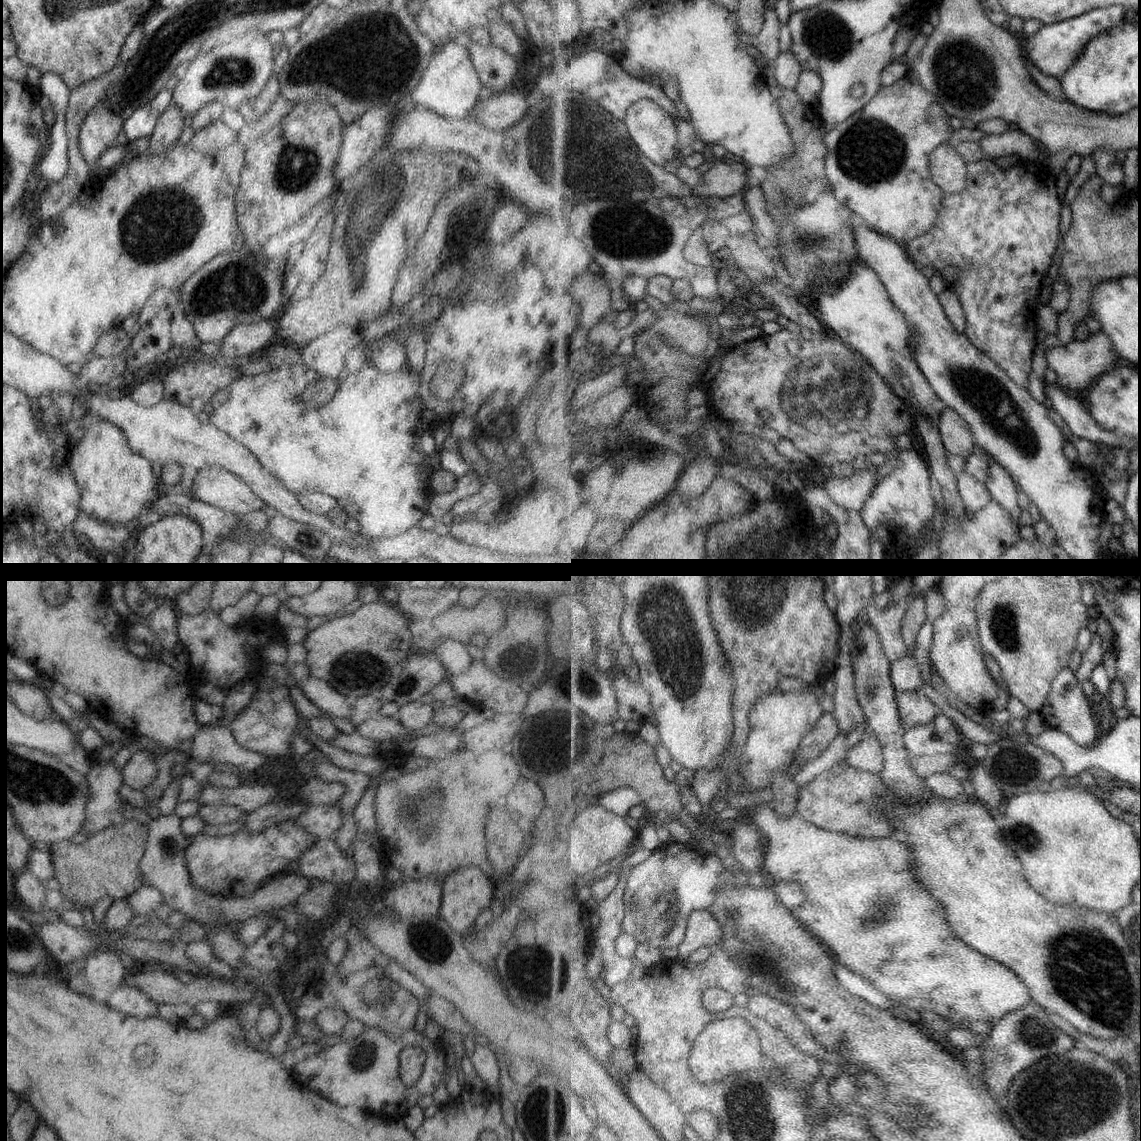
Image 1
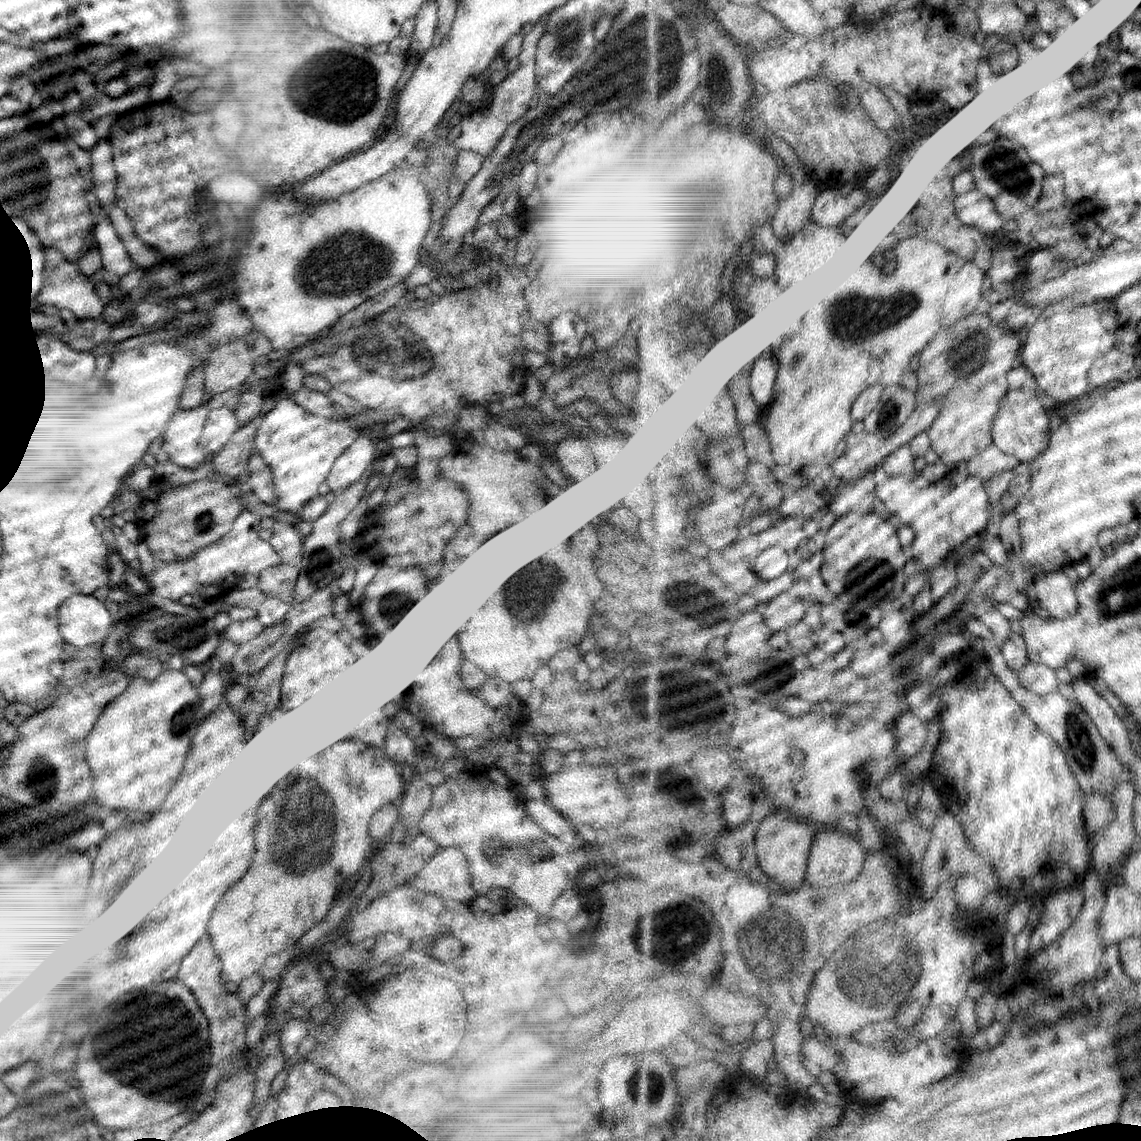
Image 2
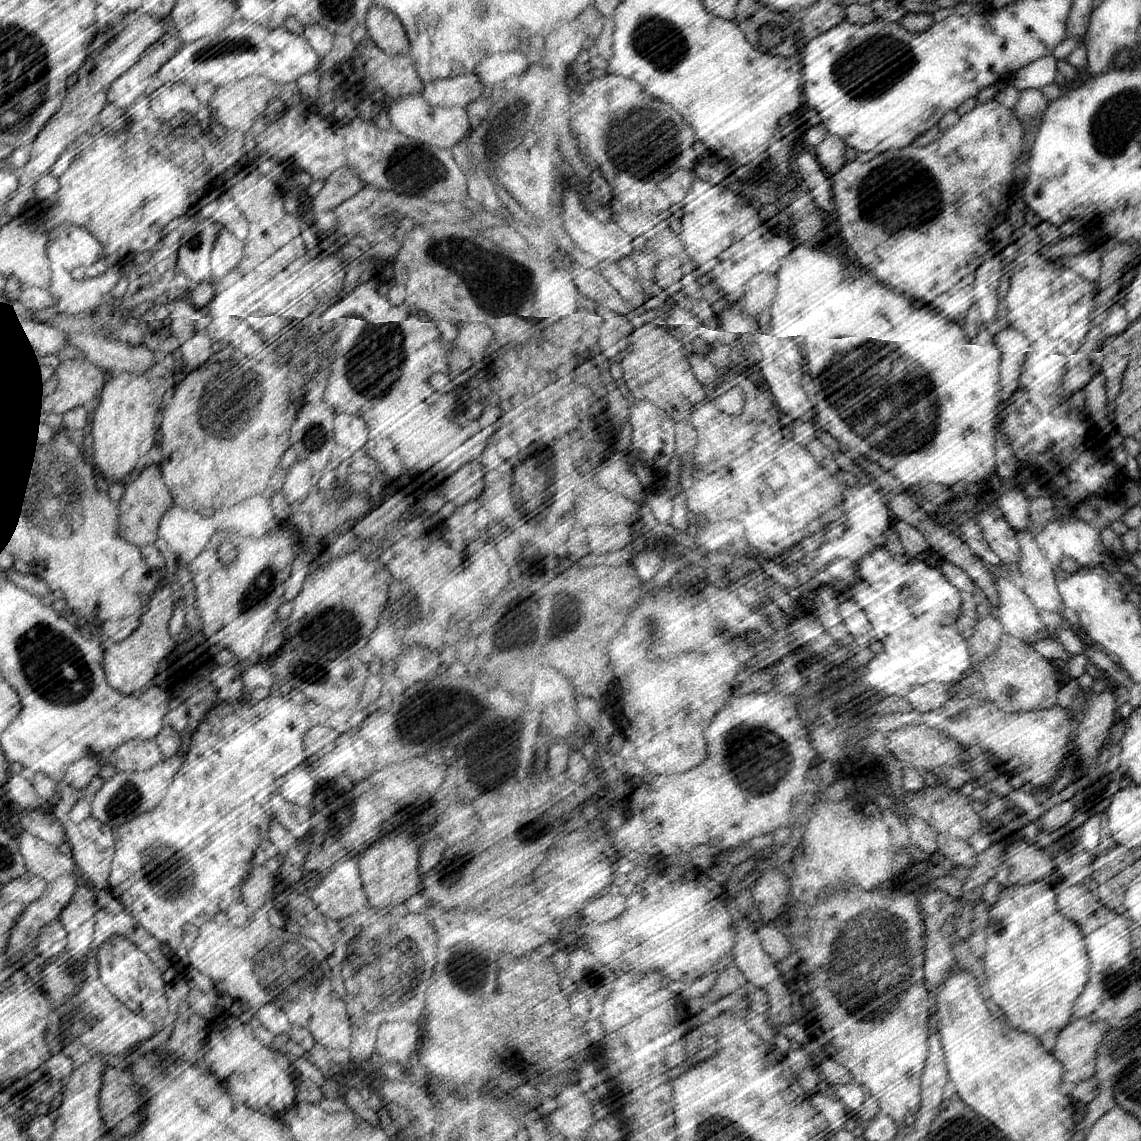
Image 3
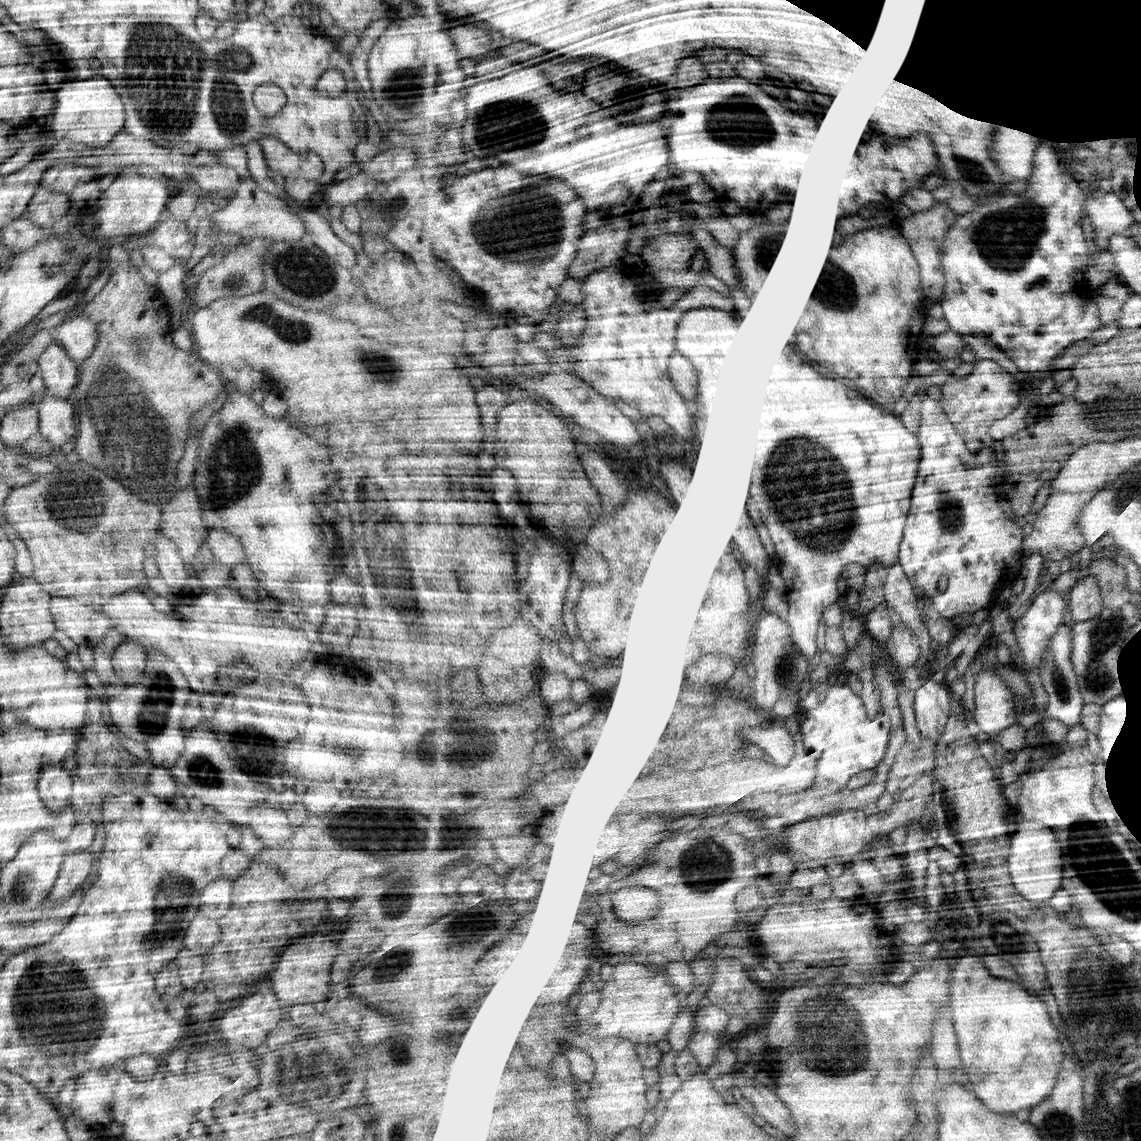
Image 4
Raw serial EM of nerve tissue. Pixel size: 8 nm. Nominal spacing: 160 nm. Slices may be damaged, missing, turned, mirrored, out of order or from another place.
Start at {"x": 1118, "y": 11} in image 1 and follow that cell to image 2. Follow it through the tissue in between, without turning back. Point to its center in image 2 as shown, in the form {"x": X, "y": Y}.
{"x": 126, "y": 4}

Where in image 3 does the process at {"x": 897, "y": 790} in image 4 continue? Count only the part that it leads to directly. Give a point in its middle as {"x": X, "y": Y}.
{"x": 1019, "y": 680}

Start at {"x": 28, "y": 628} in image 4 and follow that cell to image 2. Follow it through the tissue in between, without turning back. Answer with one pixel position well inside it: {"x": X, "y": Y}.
{"x": 1020, "y": 426}

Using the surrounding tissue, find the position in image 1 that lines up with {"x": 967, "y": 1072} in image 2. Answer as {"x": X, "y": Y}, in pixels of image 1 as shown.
{"x": 293, "y": 1091}

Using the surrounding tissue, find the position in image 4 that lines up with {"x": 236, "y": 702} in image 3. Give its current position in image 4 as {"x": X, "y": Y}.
{"x": 145, "y": 804}

